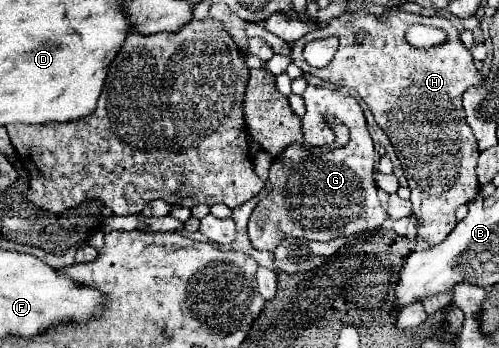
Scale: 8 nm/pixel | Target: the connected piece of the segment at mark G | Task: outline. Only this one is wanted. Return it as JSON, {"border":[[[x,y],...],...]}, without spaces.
{"border":[[[313,85],[305,89],[303,99],[306,113],[301,122],[309,145],[333,143],[335,135],[323,123],[323,117],[327,116],[335,116],[343,121],[349,127],[351,137],[345,147],[335,151],[315,153],[305,149],[303,145],[289,145],[279,157],[275,157],[269,171],[269,181],[279,181],[281,185],[275,187],[265,199],[261,199],[249,219],[249,239],[253,247],[261,251],[273,251],[275,245],[279,245],[283,233],[295,233],[313,241],[331,241],[379,229],[387,217],[385,209],[379,203],[377,185],[373,181],[373,141],[367,131],[359,103],[339,89],[325,89]]]}

